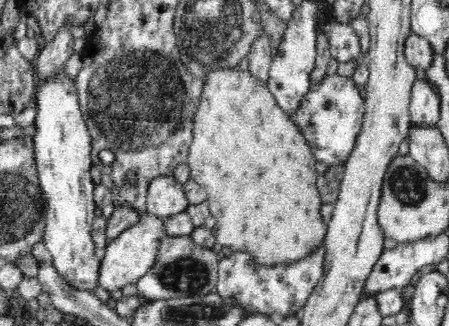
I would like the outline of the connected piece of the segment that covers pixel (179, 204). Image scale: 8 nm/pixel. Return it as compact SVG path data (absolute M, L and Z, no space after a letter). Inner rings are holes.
M158 176L147 188L147 211L163 220L186 211L189 202L183 185L173 176Z

